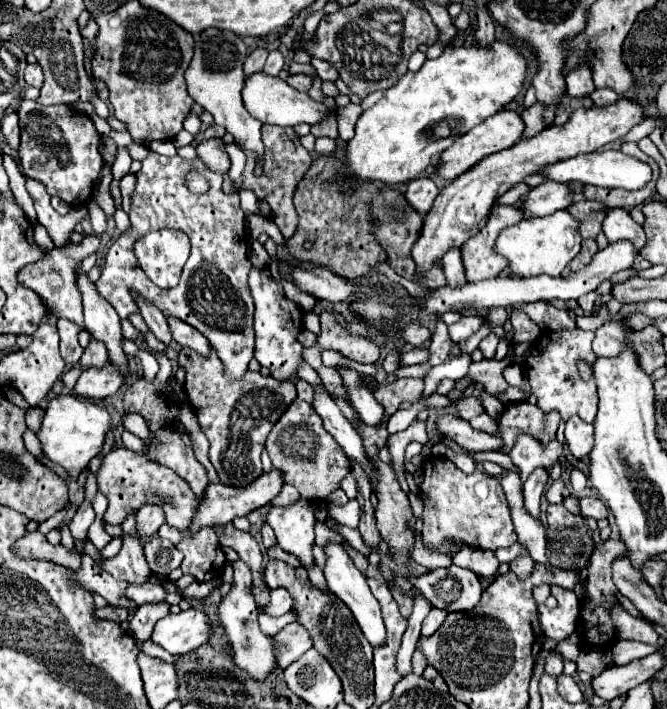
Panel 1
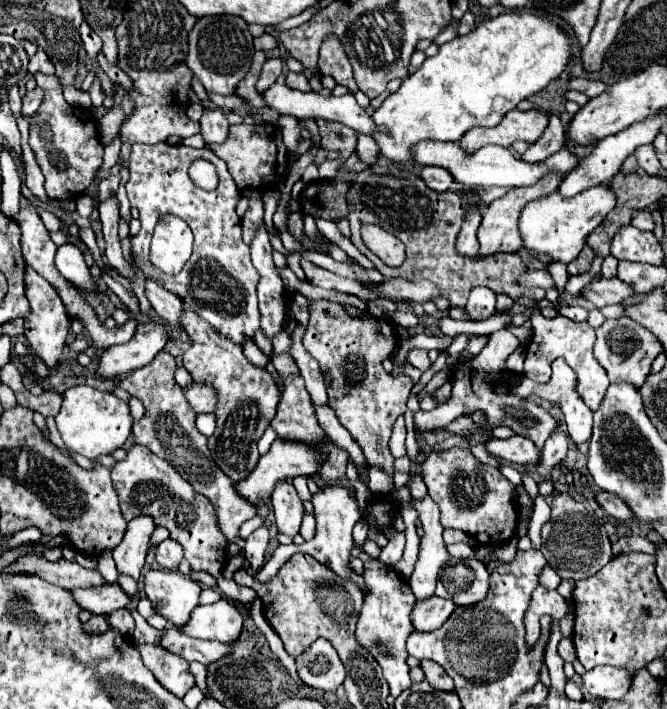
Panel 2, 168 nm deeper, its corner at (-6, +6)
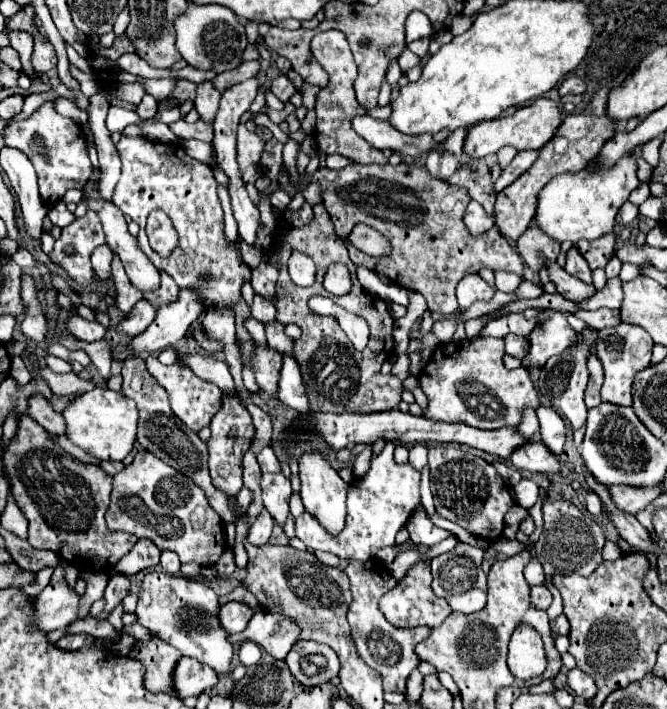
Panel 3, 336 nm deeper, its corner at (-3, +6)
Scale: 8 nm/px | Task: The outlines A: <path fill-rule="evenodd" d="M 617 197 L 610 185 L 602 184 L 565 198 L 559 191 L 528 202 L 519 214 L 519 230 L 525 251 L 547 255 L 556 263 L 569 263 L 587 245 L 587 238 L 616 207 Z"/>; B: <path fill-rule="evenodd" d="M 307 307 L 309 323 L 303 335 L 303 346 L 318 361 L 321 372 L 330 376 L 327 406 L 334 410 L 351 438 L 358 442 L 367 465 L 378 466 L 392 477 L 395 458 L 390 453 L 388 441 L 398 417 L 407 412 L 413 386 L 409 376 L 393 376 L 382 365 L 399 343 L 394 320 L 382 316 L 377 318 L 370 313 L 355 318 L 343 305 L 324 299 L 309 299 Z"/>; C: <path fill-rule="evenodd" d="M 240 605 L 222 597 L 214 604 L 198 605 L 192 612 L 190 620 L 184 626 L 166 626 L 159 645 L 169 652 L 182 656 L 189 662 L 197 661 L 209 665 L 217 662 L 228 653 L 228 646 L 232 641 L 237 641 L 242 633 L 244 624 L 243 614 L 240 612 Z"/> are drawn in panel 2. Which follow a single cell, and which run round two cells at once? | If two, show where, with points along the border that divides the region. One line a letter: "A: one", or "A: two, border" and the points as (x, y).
A: one
B: one
C: two, border (179, 627), (182, 632), (193, 637), (222, 641), (228, 644)

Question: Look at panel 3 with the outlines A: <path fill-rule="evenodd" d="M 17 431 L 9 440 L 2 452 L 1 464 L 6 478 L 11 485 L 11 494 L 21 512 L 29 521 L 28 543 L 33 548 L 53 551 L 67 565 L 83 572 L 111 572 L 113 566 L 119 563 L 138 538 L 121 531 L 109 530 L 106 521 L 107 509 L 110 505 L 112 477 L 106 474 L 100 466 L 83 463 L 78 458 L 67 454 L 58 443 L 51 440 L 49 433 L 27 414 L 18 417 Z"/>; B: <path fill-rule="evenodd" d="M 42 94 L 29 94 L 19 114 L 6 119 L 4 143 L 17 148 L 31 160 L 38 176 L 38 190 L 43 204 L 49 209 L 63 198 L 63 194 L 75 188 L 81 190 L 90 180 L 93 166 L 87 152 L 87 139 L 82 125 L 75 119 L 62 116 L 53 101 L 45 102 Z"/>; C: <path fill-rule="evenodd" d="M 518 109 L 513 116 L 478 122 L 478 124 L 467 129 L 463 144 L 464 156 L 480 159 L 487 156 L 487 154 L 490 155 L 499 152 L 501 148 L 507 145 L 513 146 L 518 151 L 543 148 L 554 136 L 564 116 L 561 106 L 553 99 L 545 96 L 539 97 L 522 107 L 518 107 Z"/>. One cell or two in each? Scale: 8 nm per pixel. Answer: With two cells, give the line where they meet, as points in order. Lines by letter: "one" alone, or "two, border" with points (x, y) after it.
A: one
B: two, border (44, 101), (29, 117), (21, 121), (14, 121), (6, 127)
C: one

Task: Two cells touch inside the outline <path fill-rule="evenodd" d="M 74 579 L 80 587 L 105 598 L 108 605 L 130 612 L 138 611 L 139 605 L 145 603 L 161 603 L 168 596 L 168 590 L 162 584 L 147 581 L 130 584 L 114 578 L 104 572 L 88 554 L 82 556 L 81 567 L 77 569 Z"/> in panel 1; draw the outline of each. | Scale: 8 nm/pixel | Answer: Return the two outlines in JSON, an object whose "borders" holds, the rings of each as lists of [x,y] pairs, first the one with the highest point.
{"borders":[[[[88,554],[82,556],[81,567],[77,569],[74,579],[80,587],[105,598],[108,605],[125,608],[130,612],[138,611],[139,604],[125,596],[125,591],[131,584],[104,572]]],[[[144,582],[143,584],[131,584],[125,591],[125,596],[133,600],[133,603],[139,605],[145,603],[161,603],[168,596],[168,590],[162,584],[152,584],[152,582]]]]}

